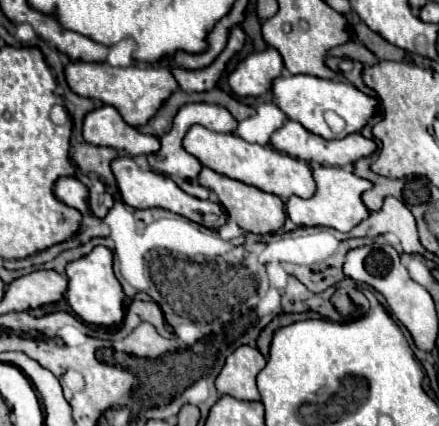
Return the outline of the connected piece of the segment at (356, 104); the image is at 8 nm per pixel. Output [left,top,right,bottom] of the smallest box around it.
[270,73,378,139]

